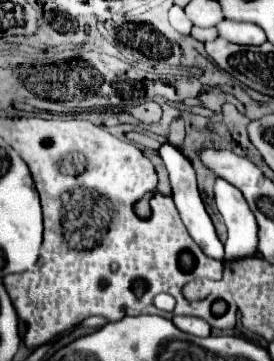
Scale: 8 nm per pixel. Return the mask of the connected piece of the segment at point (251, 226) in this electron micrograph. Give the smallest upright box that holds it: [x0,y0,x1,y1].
[214,179,258,259]

